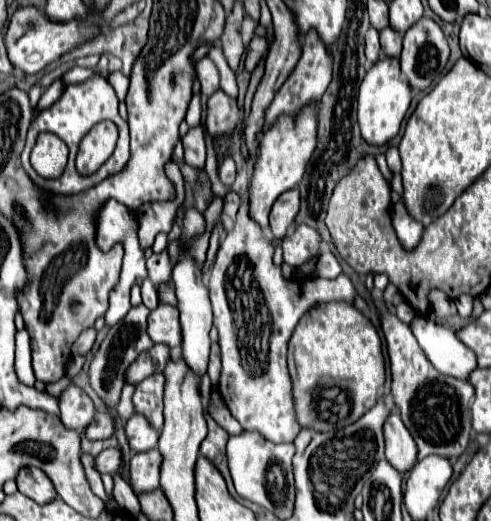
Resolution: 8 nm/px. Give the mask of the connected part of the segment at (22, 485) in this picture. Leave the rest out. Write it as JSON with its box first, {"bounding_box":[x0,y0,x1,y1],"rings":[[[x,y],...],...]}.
{"bounding_box":[17,468,57,504],"rings":[[[21,468],[17,478],[17,488],[21,494],[29,496],[31,500],[37,500],[37,504],[45,504],[45,502],[51,502],[57,492],[49,480],[49,476],[43,472],[43,470],[37,470],[37,468]]]}

